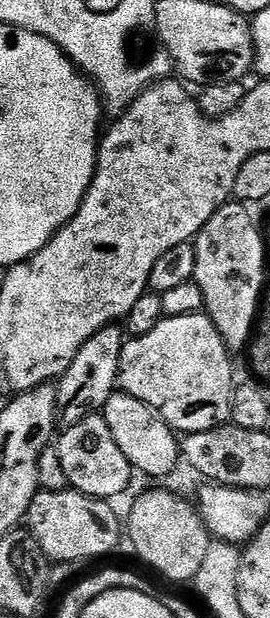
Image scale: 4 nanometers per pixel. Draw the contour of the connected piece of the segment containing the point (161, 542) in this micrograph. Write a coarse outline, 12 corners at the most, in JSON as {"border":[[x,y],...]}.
{"border":[[148,491],[126,539],[148,567],[195,580],[213,538],[195,506]]}

